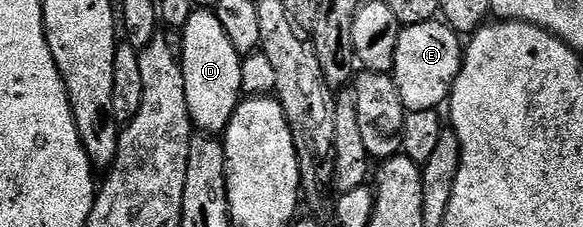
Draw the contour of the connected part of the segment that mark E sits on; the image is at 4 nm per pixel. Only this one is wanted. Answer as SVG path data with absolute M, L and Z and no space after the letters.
M441 19L405 25L398 33L394 55L394 88L407 112L438 110L449 101L450 91L462 69L464 44L457 32Z

